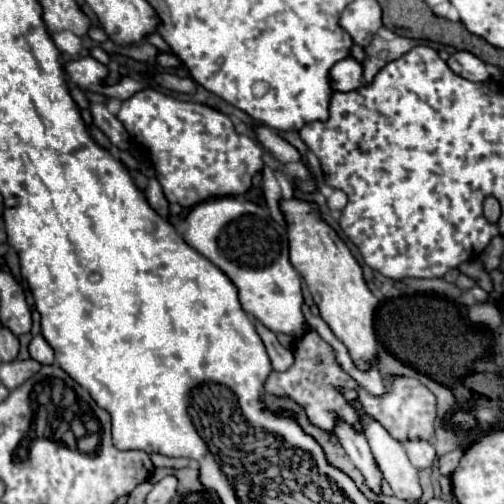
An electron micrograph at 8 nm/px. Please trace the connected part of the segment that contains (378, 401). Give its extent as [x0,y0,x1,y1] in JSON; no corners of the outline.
[360,378,436,442]

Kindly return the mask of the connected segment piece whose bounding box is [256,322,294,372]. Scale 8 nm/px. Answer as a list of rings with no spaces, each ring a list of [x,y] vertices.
[[[256,322],[256,328],[258,328],[258,334],[268,350],[268,356],[272,360],[272,366],[276,372],[286,372],[292,364],[294,364],[294,354],[292,350],[286,350],[278,340],[276,340],[276,334],[274,332],[268,332],[268,328],[264,328],[260,322]]]

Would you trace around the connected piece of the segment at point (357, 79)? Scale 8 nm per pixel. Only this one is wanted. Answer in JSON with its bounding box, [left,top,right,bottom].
[330,56,362,92]

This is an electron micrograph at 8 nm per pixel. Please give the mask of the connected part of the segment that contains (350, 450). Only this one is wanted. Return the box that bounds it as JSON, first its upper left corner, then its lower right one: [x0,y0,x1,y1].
[334,418,382,494]

